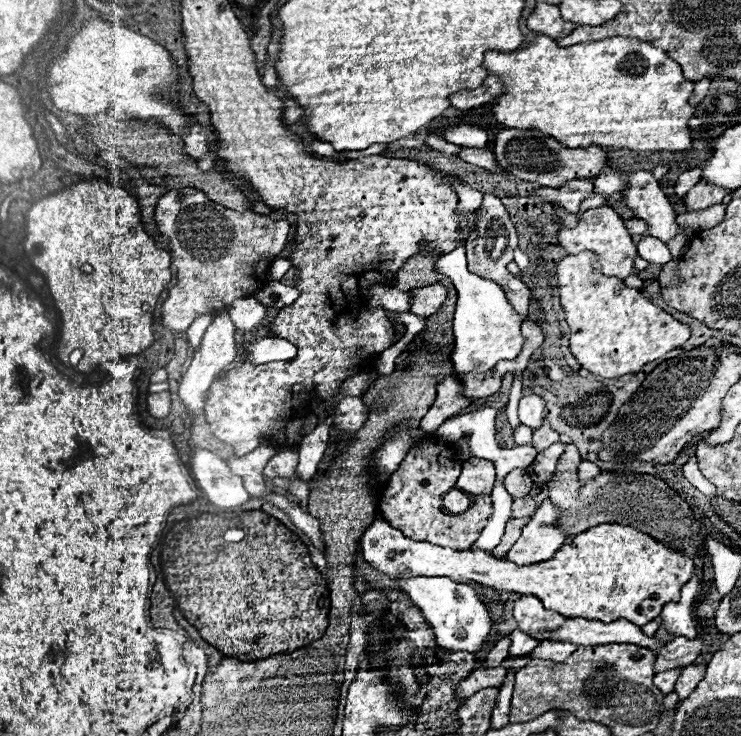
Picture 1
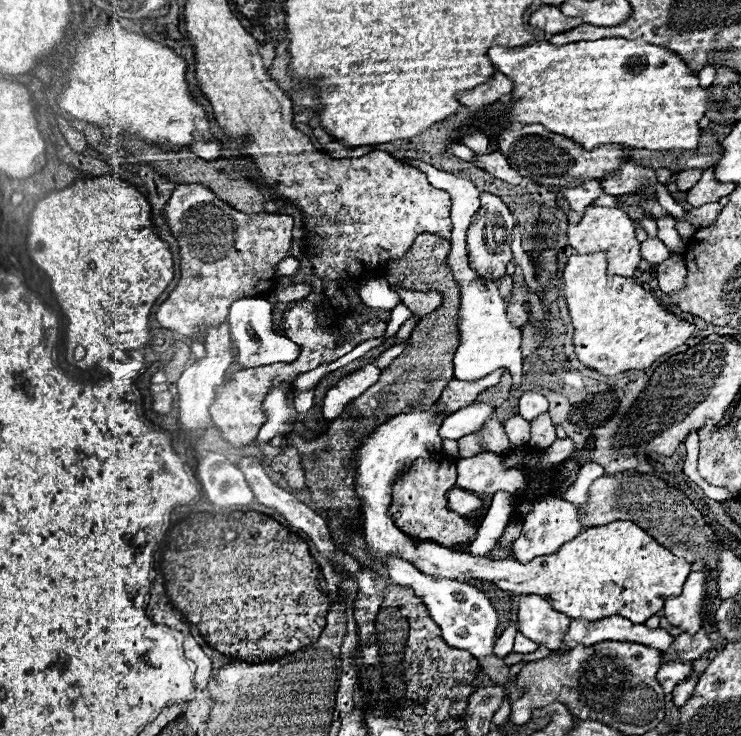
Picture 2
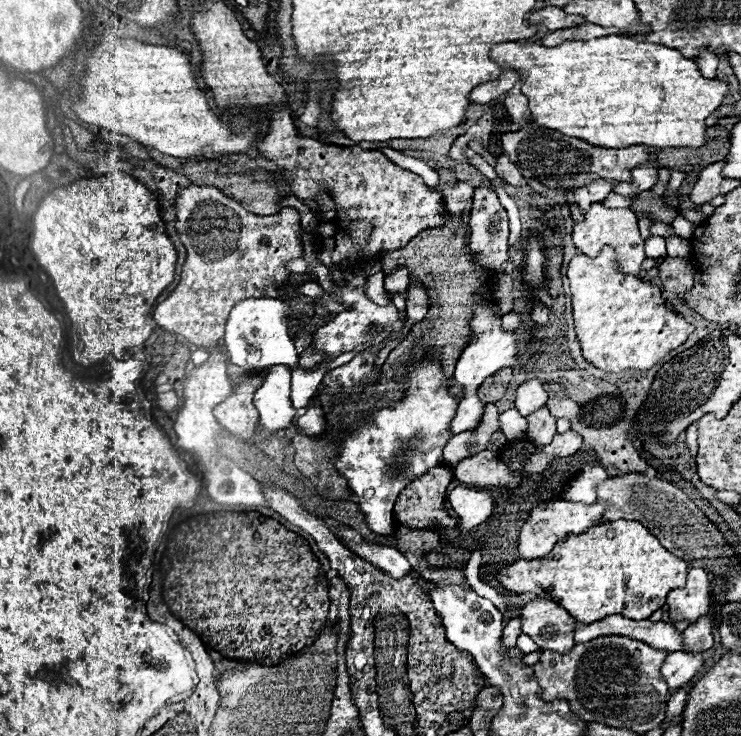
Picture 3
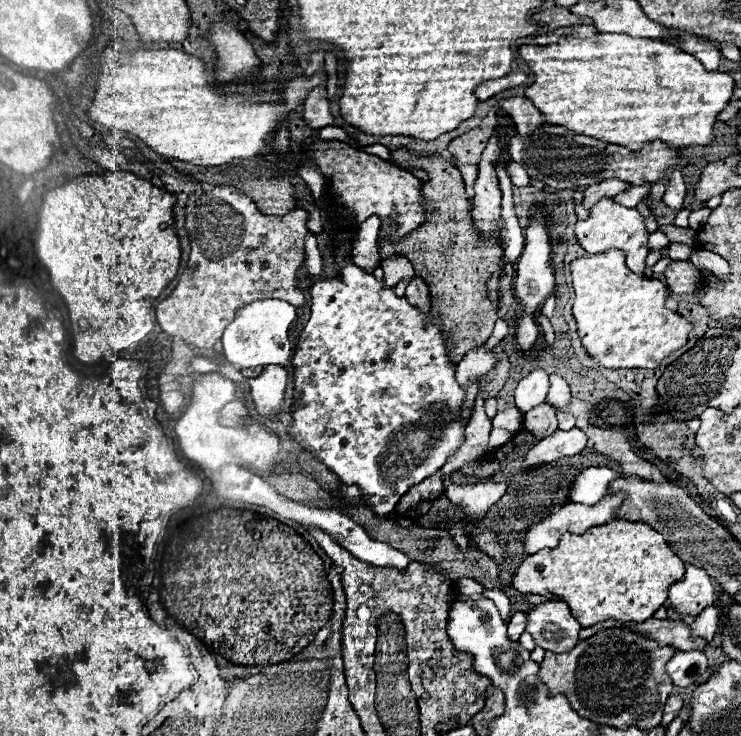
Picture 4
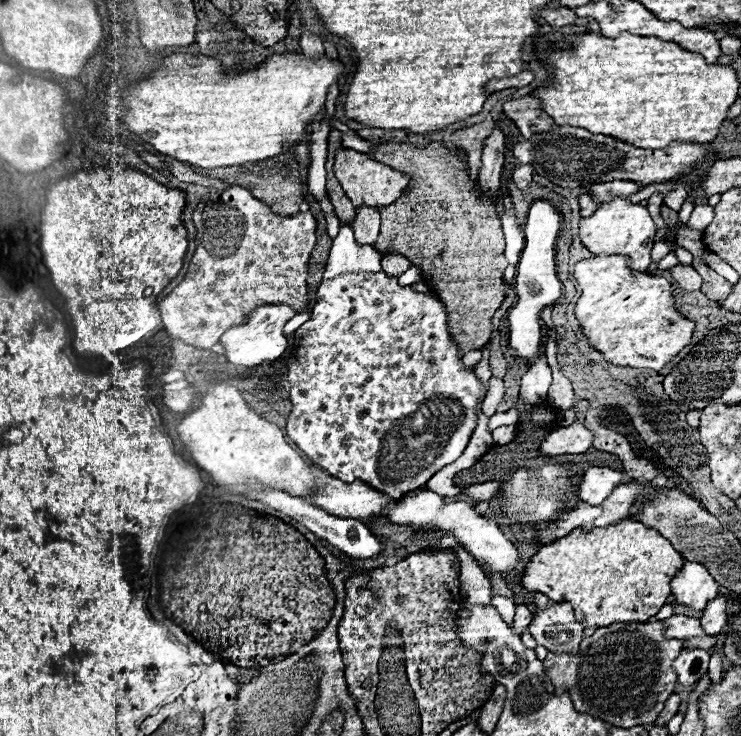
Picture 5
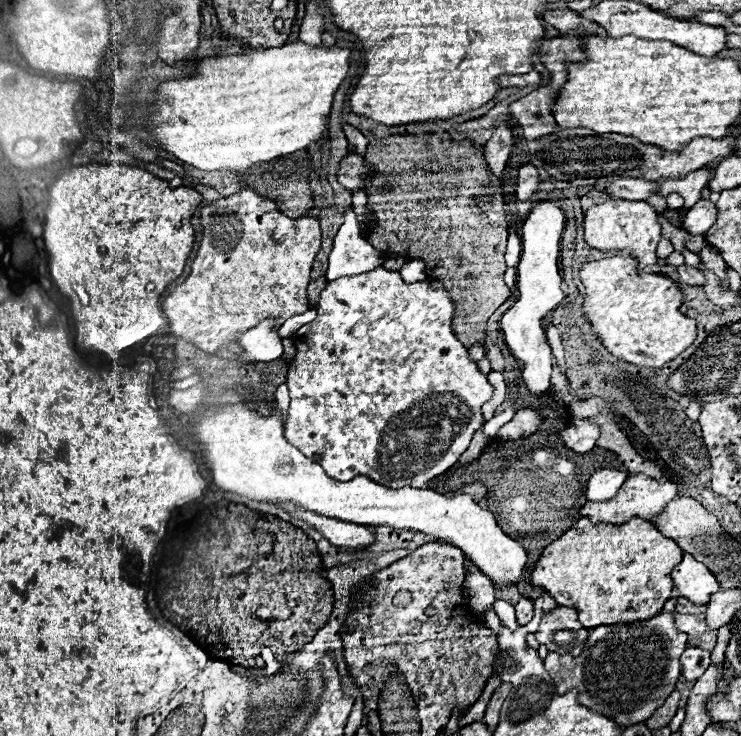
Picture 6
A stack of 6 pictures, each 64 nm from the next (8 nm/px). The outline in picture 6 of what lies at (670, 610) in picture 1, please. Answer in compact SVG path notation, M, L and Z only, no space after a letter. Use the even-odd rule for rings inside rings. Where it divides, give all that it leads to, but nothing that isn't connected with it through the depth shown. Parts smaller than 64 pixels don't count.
M684 554L684 560L672 570L672 580L678 596L688 598L696 606L708 604L710 596L720 590L714 574L688 554Z

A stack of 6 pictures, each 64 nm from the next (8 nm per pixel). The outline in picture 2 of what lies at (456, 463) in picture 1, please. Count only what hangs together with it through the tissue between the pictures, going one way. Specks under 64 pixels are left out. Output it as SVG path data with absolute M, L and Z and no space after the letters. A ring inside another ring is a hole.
M444 452L434 454L430 462L416 460L406 472L400 472L392 488L392 502L388 508L390 518L396 528L404 534L418 540L432 540L440 546L464 546L476 538L480 522L474 518L462 518L454 512L448 512L446 492L456 484L456 460L448 458Z

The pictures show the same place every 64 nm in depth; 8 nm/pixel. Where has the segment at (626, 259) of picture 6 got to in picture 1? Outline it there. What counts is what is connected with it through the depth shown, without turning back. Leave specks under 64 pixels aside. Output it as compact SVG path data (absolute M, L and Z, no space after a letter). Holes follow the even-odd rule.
M580 252L564 256L556 266L556 280L558 280L558 296L562 310L566 314L566 322L570 326L570 350L578 358L584 370L592 374L600 374L604 378L618 378L624 374L640 372L648 362L658 360L666 352L680 348L690 338L690 328L676 322L668 312L660 306L654 306L650 300L642 296L640 290L624 286L618 278L606 278L594 272L592 268L594 256L592 252Z

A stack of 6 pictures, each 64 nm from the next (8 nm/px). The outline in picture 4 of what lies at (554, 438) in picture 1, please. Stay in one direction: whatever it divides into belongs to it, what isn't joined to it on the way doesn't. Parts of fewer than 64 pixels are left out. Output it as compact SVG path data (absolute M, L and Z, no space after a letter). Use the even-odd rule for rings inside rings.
M540 404L524 414L524 428L532 432L538 440L544 440L556 432L556 412L550 404Z

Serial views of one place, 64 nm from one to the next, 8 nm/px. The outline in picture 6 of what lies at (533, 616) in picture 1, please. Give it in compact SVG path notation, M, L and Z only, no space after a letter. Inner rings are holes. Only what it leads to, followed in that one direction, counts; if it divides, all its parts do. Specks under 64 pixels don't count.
M558 606L546 612L536 630L536 640L558 654L578 656L586 638L588 630L578 622L576 610L570 606Z

